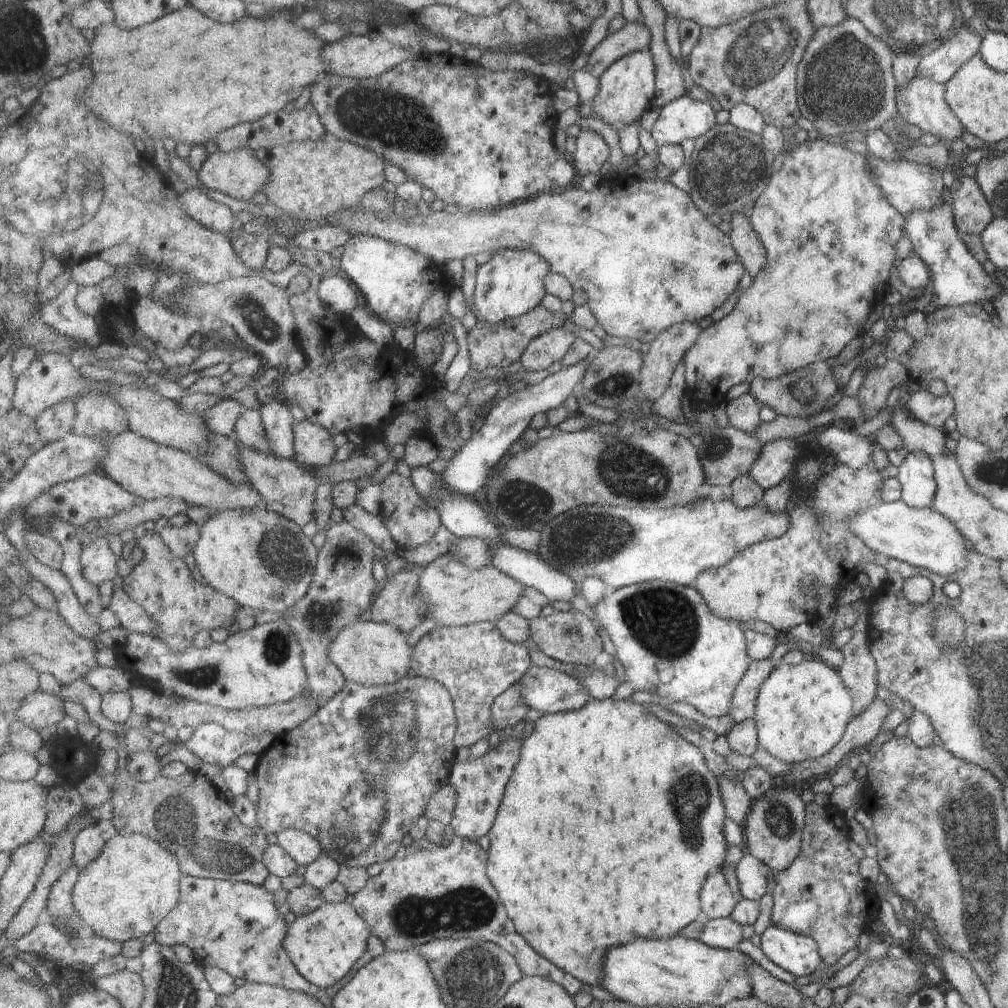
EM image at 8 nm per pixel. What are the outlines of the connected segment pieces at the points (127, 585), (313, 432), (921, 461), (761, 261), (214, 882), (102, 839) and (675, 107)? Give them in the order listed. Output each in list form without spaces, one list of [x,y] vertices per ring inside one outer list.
[[[150,530],[142,538],[124,545],[123,558],[130,561],[136,556],[142,556],[129,576],[123,578],[122,587],[135,602],[138,602],[160,624],[155,638],[170,644],[176,652],[186,652],[194,646],[196,636],[207,630],[209,633],[216,628],[234,628],[238,610],[243,606],[236,598],[217,590],[205,581],[199,581],[192,576],[186,560],[176,556],[165,538],[158,532]]]
[[[309,419],[296,422],[294,436],[297,456],[294,460],[302,468],[313,471],[335,462],[338,447],[332,440],[333,432],[324,426],[313,424]]]
[[[924,452],[907,453],[896,476],[901,486],[901,500],[911,508],[931,507],[936,492],[932,460]]]
[[[734,212],[731,215],[731,232],[728,236],[733,241],[733,248],[745,268],[745,273],[752,277],[758,276],[765,264],[764,246],[747,213]]]
[[[186,875],[178,907],[162,920],[155,940],[190,947],[198,964],[226,970],[240,983],[267,983],[314,995],[318,988],[300,973],[285,948],[288,936],[288,920],[280,912],[276,896],[264,886]]]
[[[112,820],[88,824],[76,839],[74,862],[81,870],[86,870],[94,860],[98,860],[98,856],[102,856],[106,844],[116,836],[119,836],[119,831]]]
[[[687,93],[661,110],[651,131],[652,138],[658,148],[682,145],[688,139],[696,140],[707,134],[717,124],[716,116],[706,100],[694,100]]]

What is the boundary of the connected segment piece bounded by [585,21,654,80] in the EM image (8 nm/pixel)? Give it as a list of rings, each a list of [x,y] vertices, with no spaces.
[[[627,22],[625,27],[620,31],[606,37],[596,48],[596,50],[590,55],[590,64],[585,69],[599,80],[601,77],[616,63],[633,54],[642,50],[651,49],[653,44],[654,32],[652,28],[648,26],[647,22]]]

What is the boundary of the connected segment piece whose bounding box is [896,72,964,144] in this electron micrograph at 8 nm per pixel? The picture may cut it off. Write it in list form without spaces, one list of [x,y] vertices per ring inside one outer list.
[[[916,72],[914,80],[910,80],[910,84],[902,86],[900,84],[896,86],[896,104],[899,115],[904,118],[909,124],[915,125],[922,130],[922,133],[932,134],[940,138],[940,144],[946,142],[951,144],[954,140],[962,137],[964,128],[962,124],[958,122],[958,118],[954,116],[954,112],[950,109],[950,106],[945,100],[945,86],[934,82],[934,80],[928,80],[926,76],[920,76]]]

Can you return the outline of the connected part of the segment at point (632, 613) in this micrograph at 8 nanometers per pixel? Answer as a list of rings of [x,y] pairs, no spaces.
[[[651,581],[643,584],[633,585],[620,590],[608,590],[606,596],[601,603],[593,606],[594,620],[602,626],[612,638],[617,649],[618,660],[623,664],[626,670],[626,682],[618,689],[616,694],[617,700],[629,700],[638,691],[648,691],[659,693],[669,702],[687,702],[696,709],[700,710],[704,716],[709,718],[727,717],[730,708],[733,707],[733,697],[736,695],[738,684],[741,683],[742,676],[746,675],[748,668],[748,656],[746,654],[746,644],[744,644],[744,636],[740,623],[736,620],[724,620],[718,617],[709,605],[706,604],[705,598],[698,592],[695,587],[686,587],[672,582]]]

